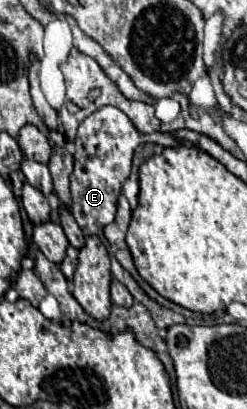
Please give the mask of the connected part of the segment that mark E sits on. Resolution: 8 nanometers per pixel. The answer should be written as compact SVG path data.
M102 107L90 117L86 117L76 135L76 153L74 153L74 173L70 175L70 191L72 191L72 217L80 225L86 237L98 235L104 225L112 223L116 215L116 199L122 193L122 183L130 175L132 153L138 145L146 141L166 143L164 147L172 147L172 135L156 133L156 135L140 135L128 117L118 107Z

